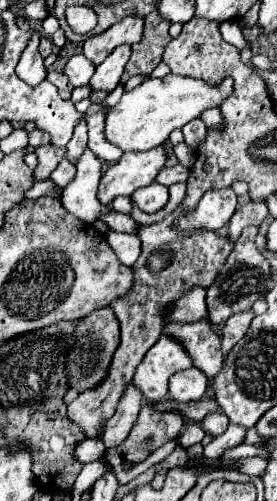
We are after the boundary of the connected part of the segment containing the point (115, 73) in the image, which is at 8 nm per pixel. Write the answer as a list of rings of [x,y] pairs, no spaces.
[[[123,44],[119,48],[115,48],[99,66],[97,66],[97,72],[93,74],[91,78],[91,88],[93,90],[105,90],[105,92],[111,92],[115,90],[115,86],[119,84],[119,78],[123,74],[123,68],[125,64],[129,62],[131,58],[131,46],[129,44]]]

